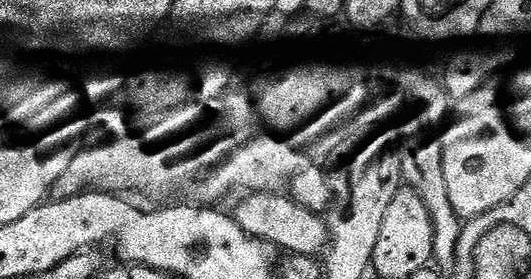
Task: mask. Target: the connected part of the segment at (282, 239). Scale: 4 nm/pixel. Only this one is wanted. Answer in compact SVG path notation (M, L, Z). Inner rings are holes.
M249 195L237 205L235 220L244 233L274 245L282 254L320 258L330 242L326 222L318 214L299 207L285 195Z

